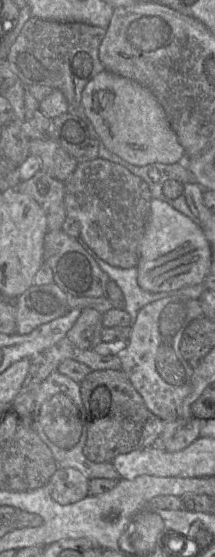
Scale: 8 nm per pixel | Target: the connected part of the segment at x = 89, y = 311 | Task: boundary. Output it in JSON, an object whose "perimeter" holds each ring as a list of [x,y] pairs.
{"perimeter":[[[83,308],[76,322],[68,331],[66,337],[73,343],[76,349],[93,350],[102,342],[103,330],[102,315],[93,308]]]}

